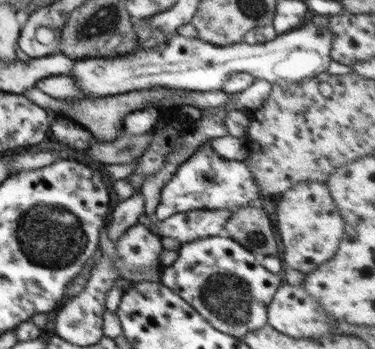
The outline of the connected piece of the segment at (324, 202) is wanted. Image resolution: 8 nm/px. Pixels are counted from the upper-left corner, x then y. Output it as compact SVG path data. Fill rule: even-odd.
M300 182L289 191L285 191L275 214L275 232L285 247L283 261L291 269L311 273L337 253L341 238L345 235L345 223L325 183Z

